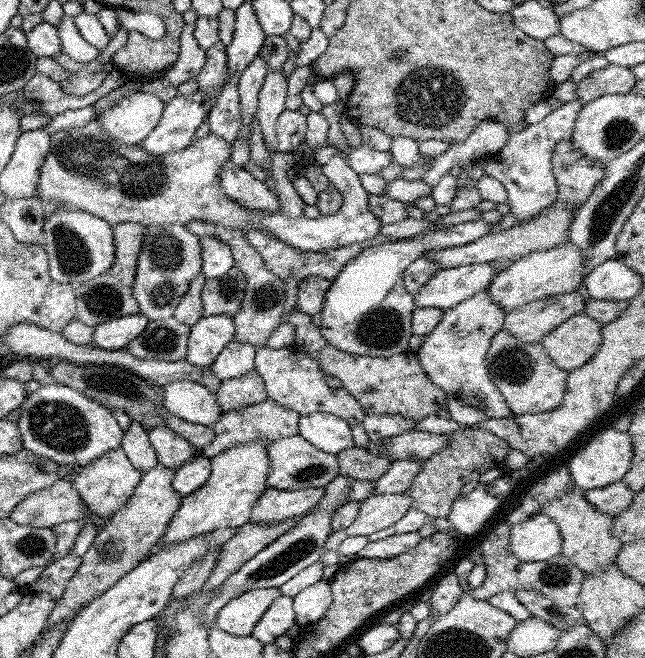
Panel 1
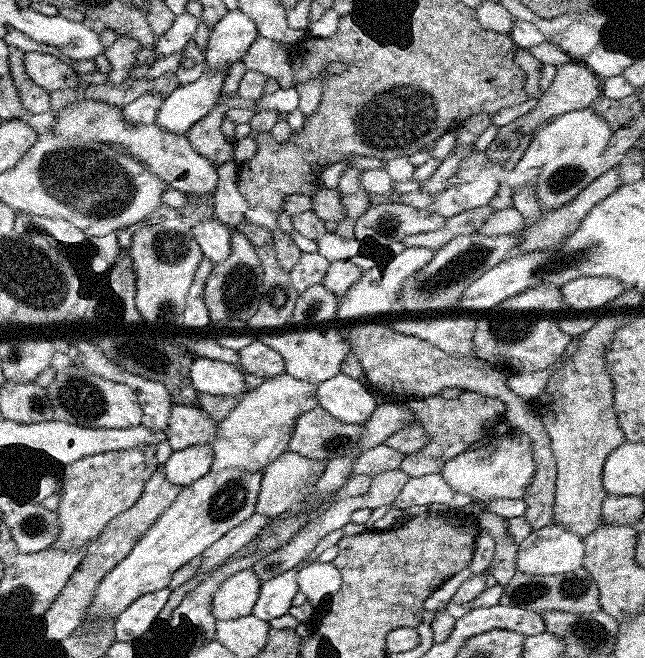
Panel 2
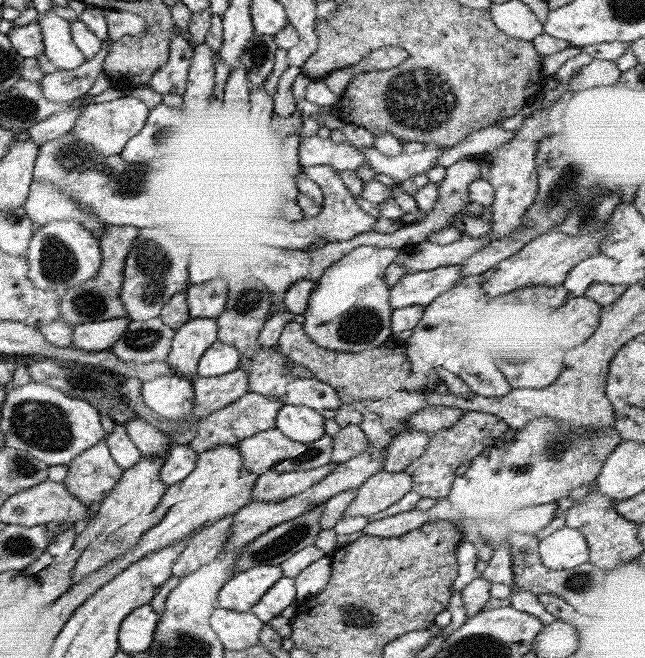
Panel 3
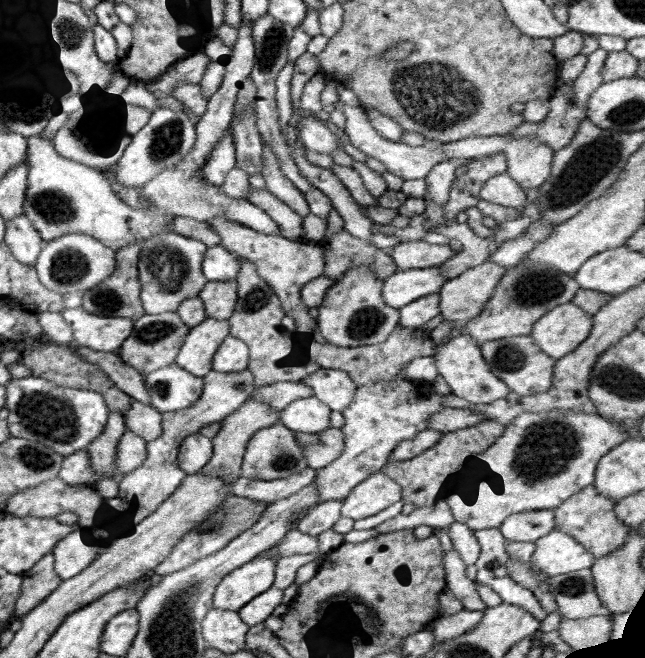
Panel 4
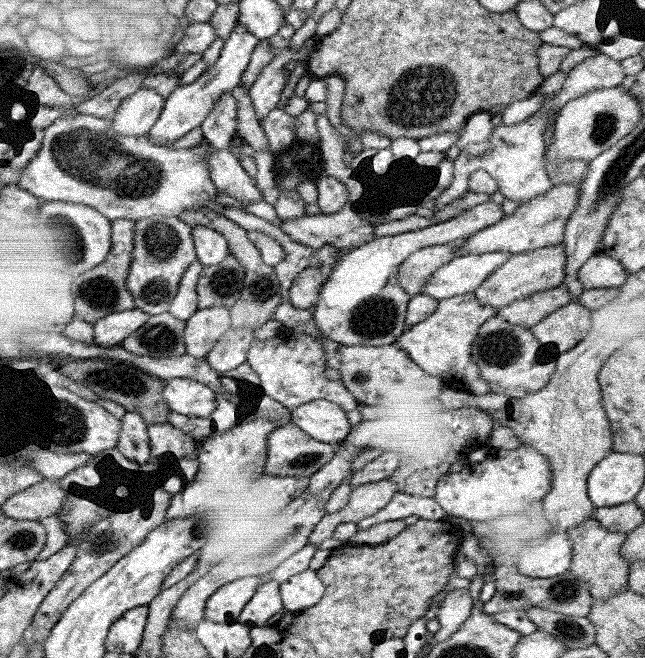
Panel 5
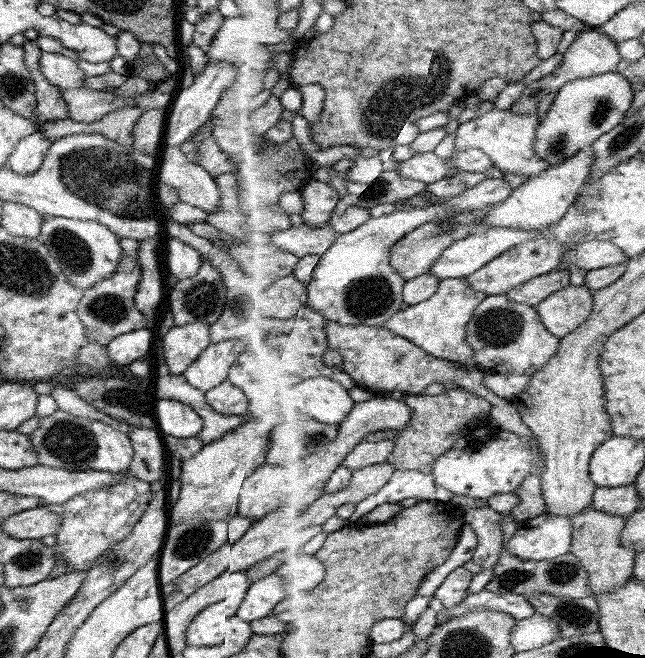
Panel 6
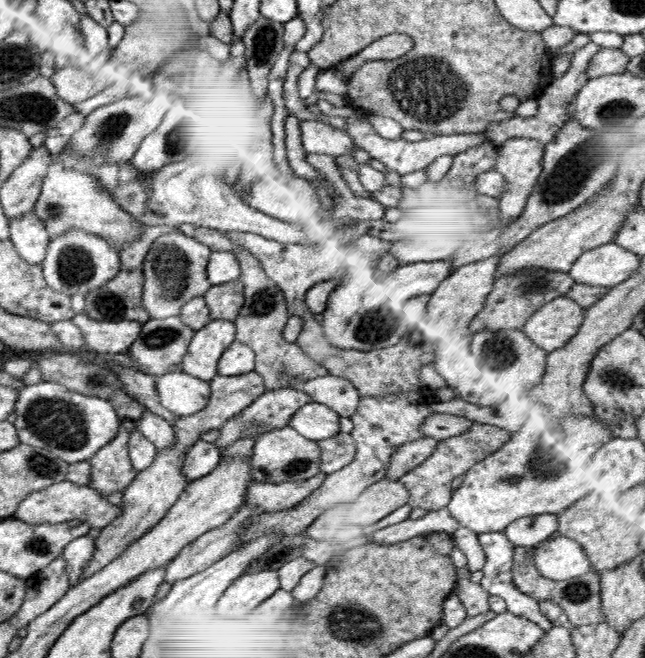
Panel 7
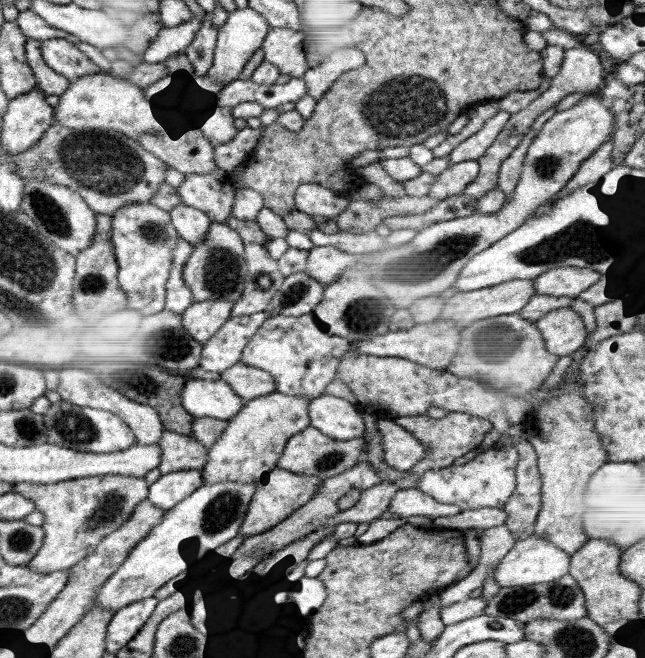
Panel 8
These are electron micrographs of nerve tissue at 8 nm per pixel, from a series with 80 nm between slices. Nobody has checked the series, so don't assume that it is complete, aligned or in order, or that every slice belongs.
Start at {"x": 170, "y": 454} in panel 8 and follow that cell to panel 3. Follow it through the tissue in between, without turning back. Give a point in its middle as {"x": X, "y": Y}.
{"x": 152, "y": 442}

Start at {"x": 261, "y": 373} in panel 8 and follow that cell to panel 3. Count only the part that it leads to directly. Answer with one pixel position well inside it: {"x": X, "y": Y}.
{"x": 213, "y": 392}

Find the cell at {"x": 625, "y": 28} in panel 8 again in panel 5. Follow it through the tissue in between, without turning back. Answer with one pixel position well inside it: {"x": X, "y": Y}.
{"x": 624, "y": 45}

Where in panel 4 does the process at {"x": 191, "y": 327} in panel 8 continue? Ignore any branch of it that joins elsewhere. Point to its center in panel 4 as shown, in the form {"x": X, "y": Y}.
{"x": 197, "y": 354}

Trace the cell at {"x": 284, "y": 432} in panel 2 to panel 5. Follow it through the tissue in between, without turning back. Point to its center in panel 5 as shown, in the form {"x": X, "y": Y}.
{"x": 232, "y": 461}

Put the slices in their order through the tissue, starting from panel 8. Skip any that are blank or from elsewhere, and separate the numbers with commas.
8, 2, 6, 5, 1, 3, 7, 4

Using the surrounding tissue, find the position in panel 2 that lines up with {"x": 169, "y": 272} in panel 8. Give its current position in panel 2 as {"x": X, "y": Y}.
{"x": 184, "y": 286}

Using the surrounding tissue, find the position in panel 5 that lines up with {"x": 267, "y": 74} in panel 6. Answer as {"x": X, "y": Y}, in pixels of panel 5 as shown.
{"x": 286, "y": 66}

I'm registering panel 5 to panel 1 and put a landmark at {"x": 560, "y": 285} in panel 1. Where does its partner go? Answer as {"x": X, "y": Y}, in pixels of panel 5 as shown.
{"x": 552, "y": 276}

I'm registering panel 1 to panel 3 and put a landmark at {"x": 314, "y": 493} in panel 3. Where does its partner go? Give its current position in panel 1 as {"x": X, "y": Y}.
{"x": 314, "y": 511}

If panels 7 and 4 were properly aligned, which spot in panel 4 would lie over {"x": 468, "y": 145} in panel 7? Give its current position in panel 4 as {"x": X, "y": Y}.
{"x": 475, "y": 150}

